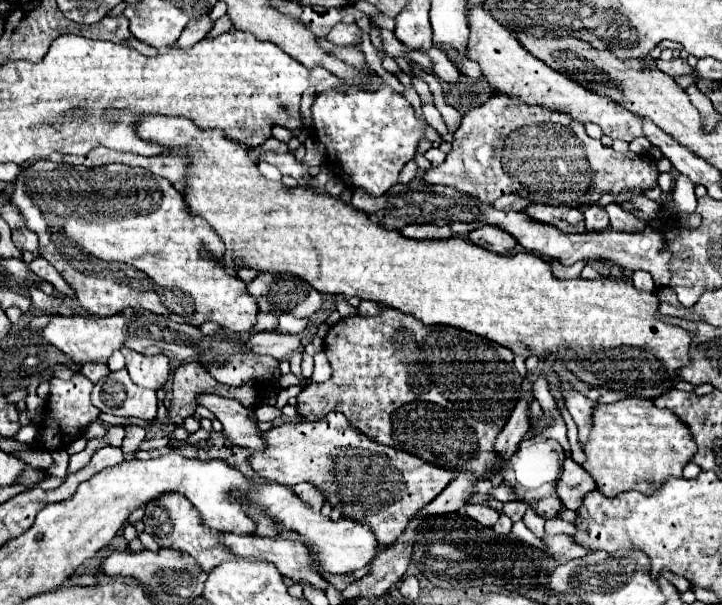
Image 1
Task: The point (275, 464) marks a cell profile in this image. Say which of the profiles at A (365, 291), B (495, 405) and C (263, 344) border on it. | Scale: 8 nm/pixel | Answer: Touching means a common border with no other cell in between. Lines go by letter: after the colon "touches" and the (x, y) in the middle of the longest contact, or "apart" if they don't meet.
A: apart
B: touches (350, 423)
C: apart

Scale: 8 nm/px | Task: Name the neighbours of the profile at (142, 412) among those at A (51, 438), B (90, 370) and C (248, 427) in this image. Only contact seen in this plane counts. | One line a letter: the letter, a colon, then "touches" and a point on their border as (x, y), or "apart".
A: touches (92, 402)
B: touches (103, 377)
C: apart

